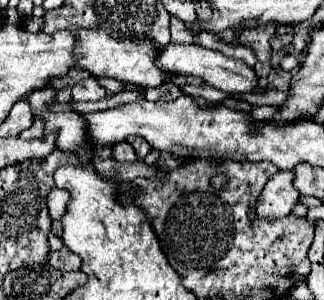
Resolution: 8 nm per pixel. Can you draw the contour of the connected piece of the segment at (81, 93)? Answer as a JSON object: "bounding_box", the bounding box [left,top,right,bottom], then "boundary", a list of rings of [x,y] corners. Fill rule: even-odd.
{"bounding_box":[72,77,106,101],"boundary":[[[94,77],[82,79],[80,83],[76,83],[72,87],[72,99],[74,101],[100,101],[104,97],[106,97],[106,91]]]}

